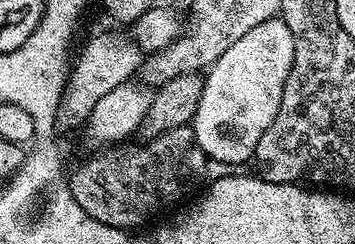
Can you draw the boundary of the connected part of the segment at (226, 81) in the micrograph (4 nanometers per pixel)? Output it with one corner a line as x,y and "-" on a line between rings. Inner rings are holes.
277,17
262,21
262,25
254,25
254,29
250,29
250,33
246,33
239,41
234,41
234,45
230,45
230,49
226,49
226,53
222,53
222,57
218,57
218,61
207,68
204,75
204,89
202,91
202,101
198,101
198,113
194,113
190,124
194,137
198,141
200,148
204,150
209,160
220,163
244,163
253,158
256,153
256,146
262,137
262,133
266,133
266,129
270,129
270,121
274,121
274,117
278,117
278,105
282,101
282,89
286,85
286,77
290,77
290,69
294,61
294,37
290,33
290,29
284,24
283,18

